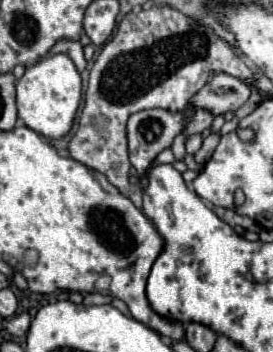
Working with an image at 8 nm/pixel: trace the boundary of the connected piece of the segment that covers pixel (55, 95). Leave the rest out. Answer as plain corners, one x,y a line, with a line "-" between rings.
55,54
29,66
23,78
17,82
17,114
37,134
57,140
63,138
77,114
81,102
81,76
67,54

